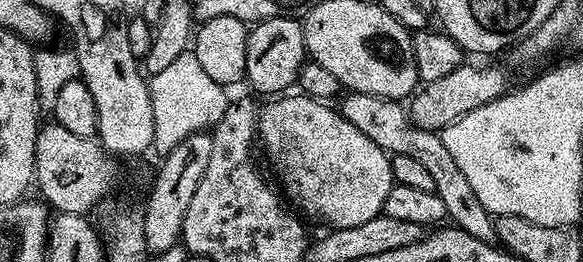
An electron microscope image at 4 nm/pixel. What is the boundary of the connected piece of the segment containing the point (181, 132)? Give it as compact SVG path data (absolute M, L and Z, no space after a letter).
M186 50L161 73L152 75L149 80L151 90L151 105L155 122L156 149L169 150L177 142L181 142L191 133L200 131L199 120L218 122L225 114L229 103L228 89L222 84L213 82L209 74L197 62L194 51Z

